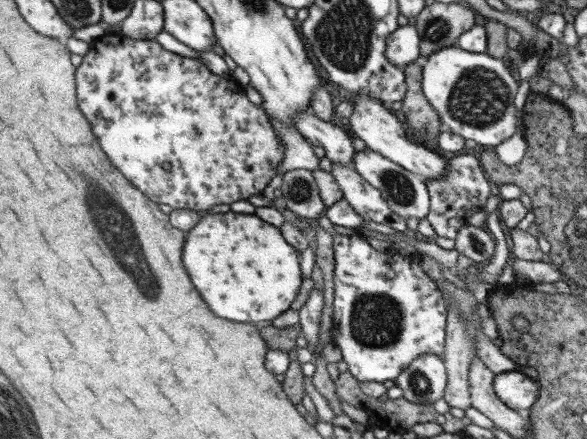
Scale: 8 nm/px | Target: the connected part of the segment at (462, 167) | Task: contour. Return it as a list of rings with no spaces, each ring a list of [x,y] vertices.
[[[463,154],[454,156],[445,161],[447,166],[443,176],[433,180],[425,180],[429,195],[428,214],[426,221],[434,230],[435,236],[454,239],[457,231],[466,223],[474,213],[484,208],[484,203],[493,191],[493,185],[479,163],[479,158]]]

